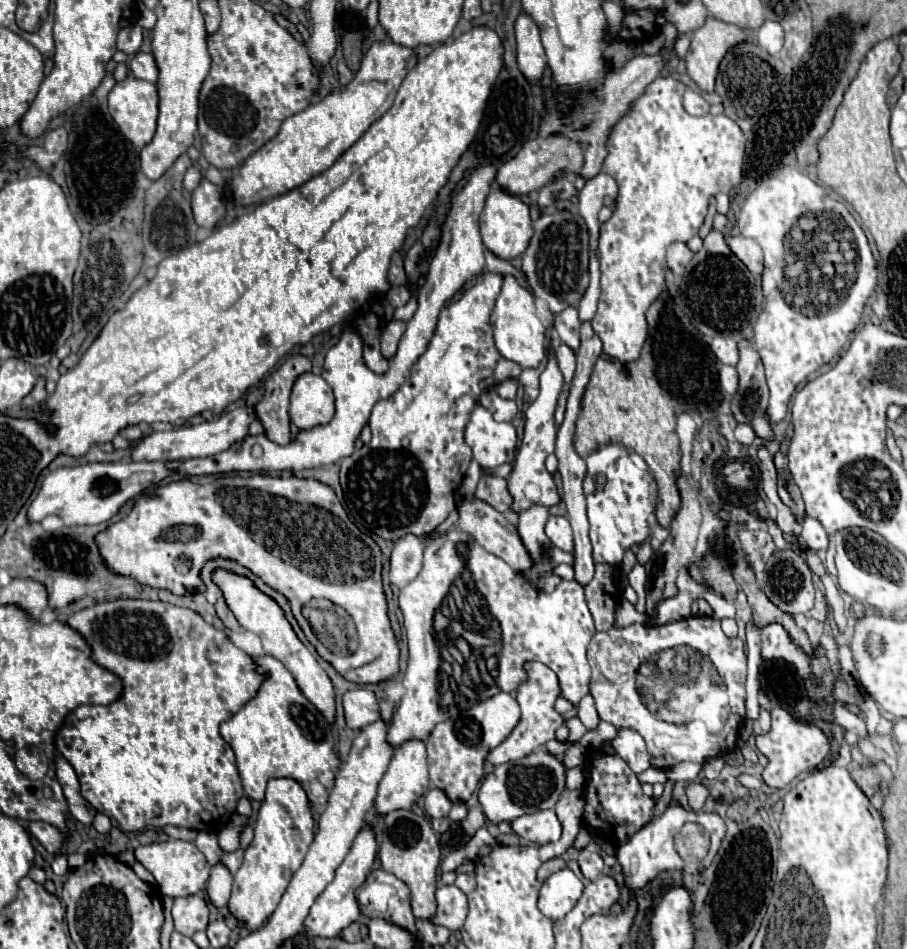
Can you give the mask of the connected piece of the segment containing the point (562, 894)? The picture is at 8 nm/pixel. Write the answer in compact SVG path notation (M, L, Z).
M563 868L543 882L539 892L539 910L549 920L559 920L559 916L565 916L577 904L581 892L583 882L569 868Z

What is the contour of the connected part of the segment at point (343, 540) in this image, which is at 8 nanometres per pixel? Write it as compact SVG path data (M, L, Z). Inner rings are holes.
M253 474L249 478L223 476L209 484L177 480L159 485L153 496L139 496L135 500L133 510L127 518L111 524L107 532L99 534L99 548L103 548L107 564L111 564L111 568L115 568L115 572L119 572L121 576L135 576L135 580L139 580L141 584L147 584L151 588L165 588L177 596L183 596L187 592L199 592L205 588L199 578L199 570L209 558L221 556L237 560L291 602L293 616L297 618L299 626L303 628L309 642L317 648L317 652L319 640L311 632L309 622L303 618L301 608L311 598L322 598L312 600L331 600L347 610L347 614L355 620L357 626L359 648L349 658L325 658L345 680L351 680L355 684L379 684L399 672L399 646L387 616L387 602L381 582L381 550L369 534L363 534L349 520L335 492L319 480ZM179 524L197 526L199 536L191 542L167 542L163 538L165 532L171 526Z

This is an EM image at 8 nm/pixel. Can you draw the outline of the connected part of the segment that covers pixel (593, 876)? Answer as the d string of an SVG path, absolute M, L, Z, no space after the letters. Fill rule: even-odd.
M583 848L579 852L577 860L579 860L579 868L587 880L597 880L603 874L603 858L595 850Z

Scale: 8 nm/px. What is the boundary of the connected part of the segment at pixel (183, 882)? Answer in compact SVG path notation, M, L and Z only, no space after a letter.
M167 840L167 842L149 844L149 846L137 846L135 858L153 874L153 878L161 886L161 892L167 894L169 898L191 896L191 894L205 890L209 872L211 872L209 862L197 850L197 846L193 842L185 842L185 840Z

